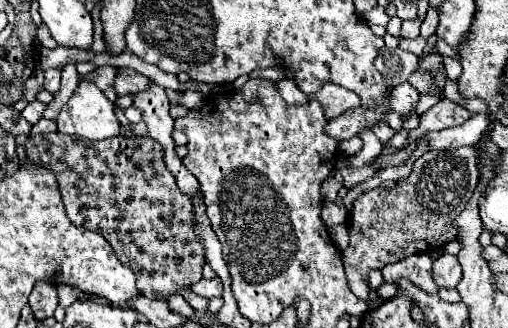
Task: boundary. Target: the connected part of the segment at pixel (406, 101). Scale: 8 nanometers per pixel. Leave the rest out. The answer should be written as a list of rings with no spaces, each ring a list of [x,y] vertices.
[[[409,83],[397,85],[391,89],[391,103],[399,115],[411,115],[415,113],[417,103],[419,103],[419,91],[411,87]]]

